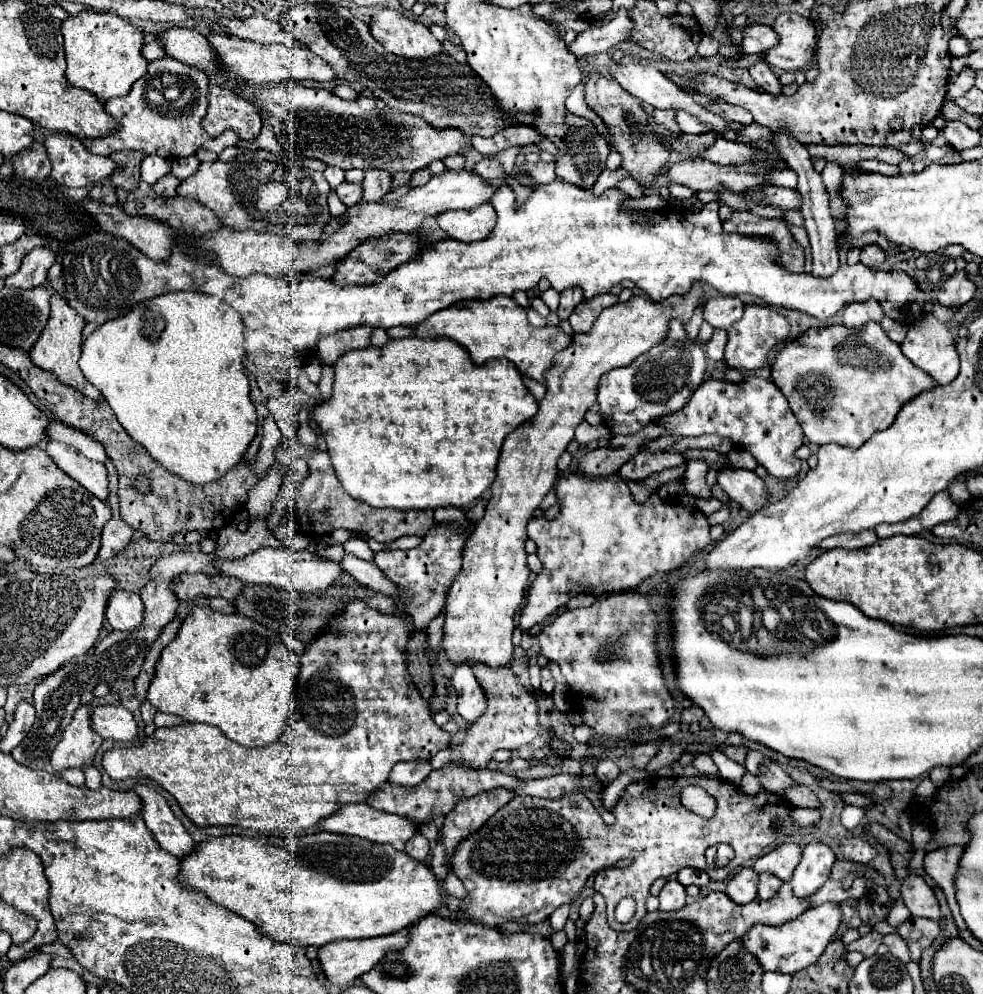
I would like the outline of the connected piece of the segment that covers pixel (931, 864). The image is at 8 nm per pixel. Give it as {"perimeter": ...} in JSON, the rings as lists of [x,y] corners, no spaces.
{"perimeter":[[[941,846],[929,852],[923,864],[925,872],[943,888],[958,931],[967,929],[955,898],[955,874],[959,872],[959,858],[963,856],[963,850],[965,846]]]}

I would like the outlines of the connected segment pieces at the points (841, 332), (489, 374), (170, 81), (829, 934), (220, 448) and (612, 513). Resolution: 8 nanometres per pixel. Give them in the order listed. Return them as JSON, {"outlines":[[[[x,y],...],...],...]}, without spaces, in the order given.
{"outlines":[[[[871,322],[859,330],[845,328],[845,326],[809,328],[799,338],[795,338],[793,342],[787,342],[779,350],[771,366],[771,376],[775,386],[789,400],[789,406],[795,418],[799,420],[805,432],[805,438],[811,444],[817,444],[817,446],[839,444],[847,448],[859,448],[875,432],[887,430],[905,402],[913,400],[923,390],[931,390],[937,386],[931,376],[927,376],[923,370],[907,362],[907,358],[901,354],[899,344],[893,342],[877,322]]],[[[403,338],[403,340],[391,340],[385,346],[369,346],[363,350],[351,350],[343,354],[335,364],[335,384],[333,384],[333,396],[329,402],[323,402],[315,406],[315,420],[327,440],[327,454],[331,456],[333,468],[337,478],[341,480],[343,488],[357,500],[367,502],[373,508],[397,508],[397,510],[411,510],[411,508],[441,508],[441,506],[455,506],[463,508],[469,506],[473,500],[477,500],[495,480],[495,466],[497,458],[503,446],[503,440],[523,422],[533,418],[537,414],[537,400],[527,390],[523,376],[519,370],[515,370],[513,362],[507,362],[505,358],[489,360],[485,364],[475,364],[469,358],[469,352],[449,338]]],[[[167,56],[161,60],[153,60],[153,62],[149,62],[147,74],[143,78],[139,78],[135,82],[135,86],[131,86],[127,96],[111,98],[111,102],[105,102],[105,110],[119,122],[119,130],[105,138],[87,138],[85,146],[93,154],[101,154],[101,156],[109,156],[117,150],[141,150],[145,154],[157,154],[157,156],[163,156],[169,160],[171,158],[187,158],[187,156],[195,154],[195,150],[199,146],[205,146],[207,150],[211,150],[215,154],[219,154],[221,150],[225,150],[229,146],[237,146],[241,142],[241,138],[235,138],[235,140],[209,138],[209,134],[203,130],[201,122],[209,108],[207,92],[209,92],[209,78],[207,78],[207,74],[203,74],[203,70],[195,70],[193,66],[183,66],[175,58],[167,58]]],[[[825,902],[817,908],[809,908],[807,912],[783,926],[753,926],[741,940],[765,970],[795,974],[819,960],[827,944],[839,936],[841,922],[843,914],[839,904]]],[[[171,292],[135,306],[131,314],[99,326],[85,342],[79,368],[99,388],[121,426],[161,466],[181,478],[207,484],[231,470],[257,432],[257,414],[249,398],[245,360],[245,326],[237,310],[201,292]]],[[[573,472],[559,478],[555,490],[561,512],[553,520],[535,516],[527,526],[529,538],[537,544],[543,572],[527,590],[527,606],[519,620],[521,630],[533,628],[565,606],[575,594],[575,586],[595,598],[633,590],[657,572],[679,568],[693,552],[711,542],[709,522],[701,510],[681,504],[675,496],[659,496],[659,490],[639,504],[619,476],[593,482]]]]}

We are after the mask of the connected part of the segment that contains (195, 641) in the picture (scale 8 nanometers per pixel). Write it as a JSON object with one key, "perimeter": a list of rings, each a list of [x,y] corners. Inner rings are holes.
{"perimeter":[[[193,606],[181,624],[177,638],[161,652],[161,658],[155,666],[155,678],[147,690],[147,700],[159,712],[181,716],[187,722],[213,724],[223,734],[227,734],[227,738],[247,748],[269,746],[279,738],[289,722],[297,674],[299,658],[285,646],[281,636],[273,636],[271,630],[263,628],[251,618]]]}

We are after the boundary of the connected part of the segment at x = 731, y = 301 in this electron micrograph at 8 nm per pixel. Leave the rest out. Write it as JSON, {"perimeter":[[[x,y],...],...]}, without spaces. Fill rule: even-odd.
{"perimeter":[[[719,296],[719,298],[711,298],[705,304],[703,314],[705,314],[705,320],[713,328],[729,330],[729,326],[735,324],[743,316],[743,310],[745,310],[743,300],[735,296]]]}

